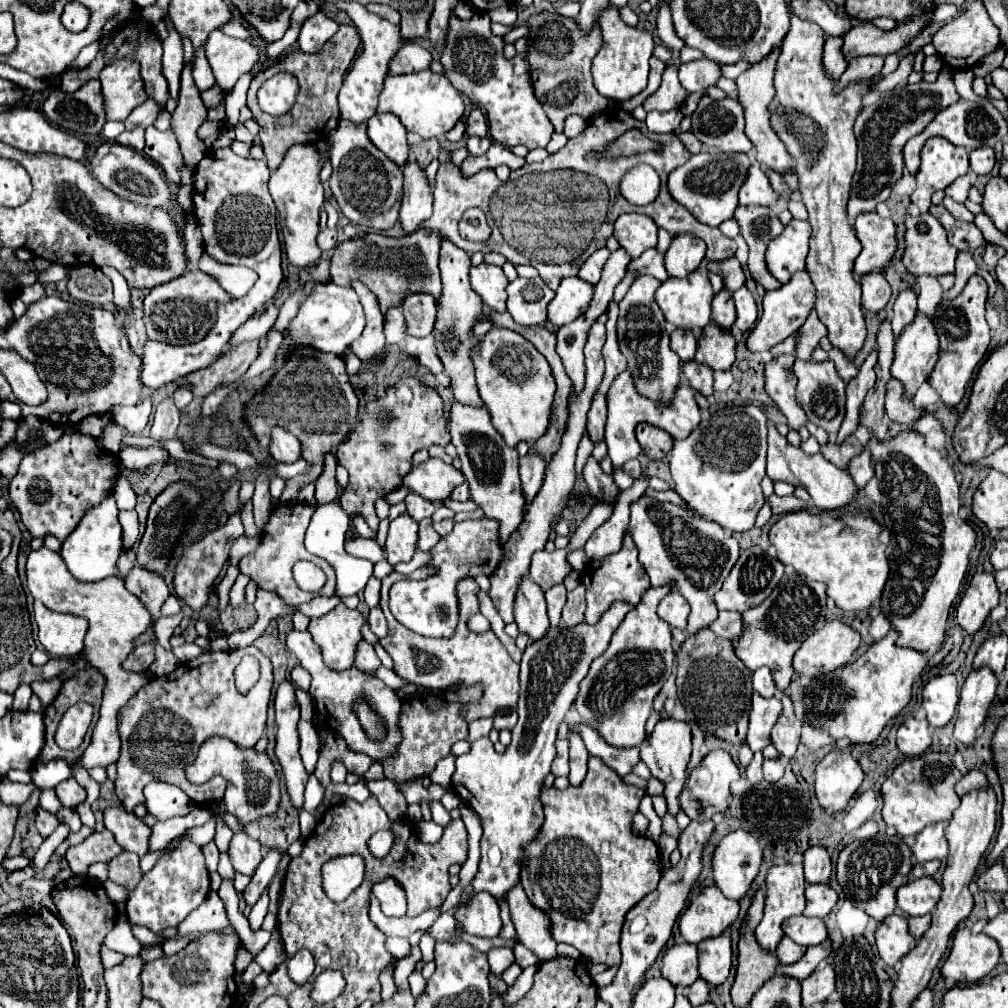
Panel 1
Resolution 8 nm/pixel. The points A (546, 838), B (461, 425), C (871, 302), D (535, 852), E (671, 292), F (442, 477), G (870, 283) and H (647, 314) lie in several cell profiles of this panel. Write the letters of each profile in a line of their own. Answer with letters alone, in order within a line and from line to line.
A D
B
C G
E
F
H

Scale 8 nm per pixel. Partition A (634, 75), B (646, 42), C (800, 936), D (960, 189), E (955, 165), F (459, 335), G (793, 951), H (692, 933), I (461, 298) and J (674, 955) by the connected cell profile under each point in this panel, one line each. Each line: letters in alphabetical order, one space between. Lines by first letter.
A B
C
D
E
F I
G
H
J

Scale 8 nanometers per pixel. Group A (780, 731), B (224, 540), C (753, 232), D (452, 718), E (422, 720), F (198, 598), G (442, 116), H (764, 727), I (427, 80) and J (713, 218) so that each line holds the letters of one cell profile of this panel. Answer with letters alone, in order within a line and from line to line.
A
B F
C
D E
G I
H
J

